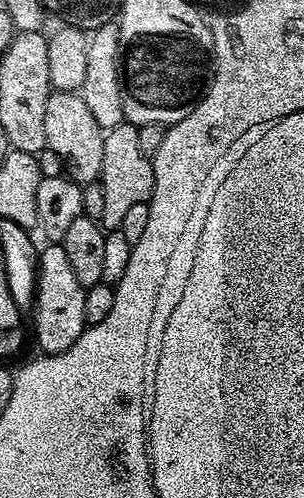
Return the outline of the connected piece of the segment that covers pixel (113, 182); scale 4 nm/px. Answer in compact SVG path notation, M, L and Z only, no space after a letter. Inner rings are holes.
M130 124L119 125L104 133L102 165L98 183L102 187L103 210L99 222L105 230L119 230L123 217L138 203L152 200L154 171L151 160L142 155L138 147L138 128Z

